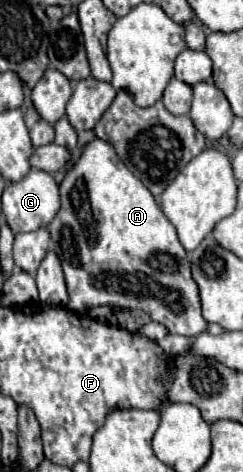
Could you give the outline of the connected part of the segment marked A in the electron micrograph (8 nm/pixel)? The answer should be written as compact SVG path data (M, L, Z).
M102 139L90 141L78 163L66 173L60 183L62 207L50 223L50 249L58 255L66 287L68 287L68 309L80 313L82 307L90 309L96 305L112 305L120 309L142 309L152 321L164 323L170 333L178 335L200 335L206 331L206 321L200 313L200 299L196 297L196 281L192 279L190 263L184 247L176 237L174 225L156 205L152 193L136 179L128 167L118 159L110 143Z

